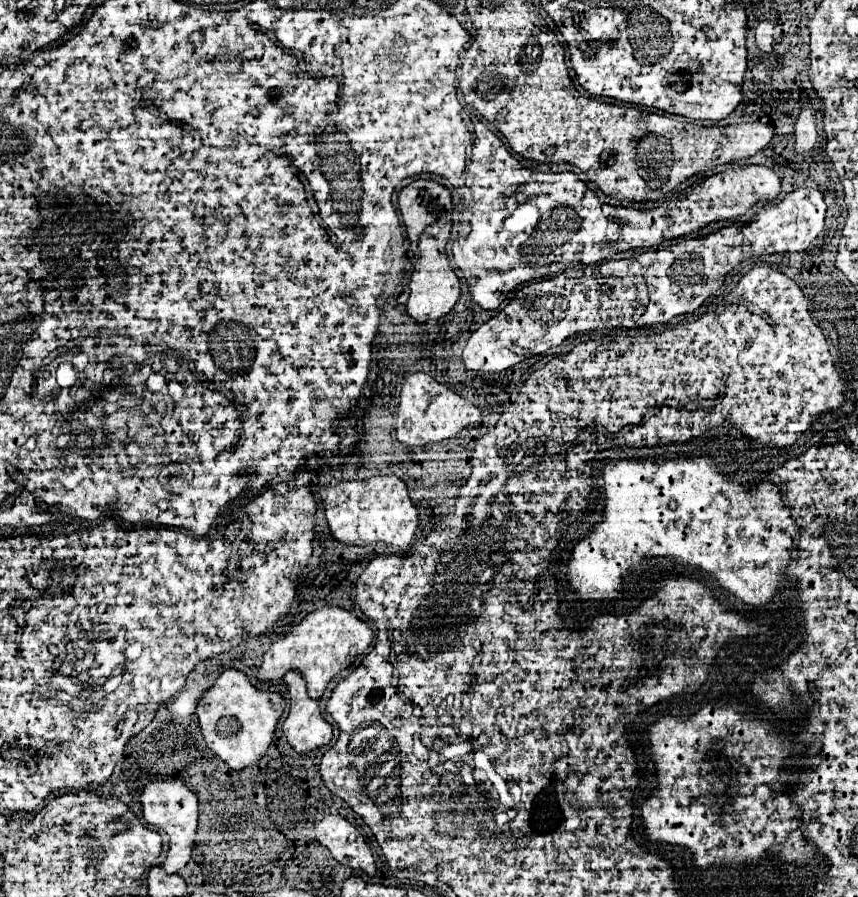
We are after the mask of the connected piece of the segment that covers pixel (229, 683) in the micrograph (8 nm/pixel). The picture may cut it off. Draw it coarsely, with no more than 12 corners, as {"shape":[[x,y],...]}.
{"shape":[[235,668],[201,696],[207,746],[253,766],[285,710]]}

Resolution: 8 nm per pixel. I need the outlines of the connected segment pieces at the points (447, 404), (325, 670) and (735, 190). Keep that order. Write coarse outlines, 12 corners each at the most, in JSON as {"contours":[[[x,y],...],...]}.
{"contours":[[[425,372],[401,388],[397,440],[425,446],[481,420]],[[339,606],[309,612],[263,656],[259,680],[287,670],[311,698],[373,640]],[[763,164],[703,176],[707,216],[737,218],[773,200],[781,178]]]}

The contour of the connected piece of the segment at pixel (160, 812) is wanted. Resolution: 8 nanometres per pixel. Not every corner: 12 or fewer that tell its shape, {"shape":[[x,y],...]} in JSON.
{"shape":[[183,780],[149,782],[141,794],[147,824],[167,832],[163,868],[191,858],[199,800]]}

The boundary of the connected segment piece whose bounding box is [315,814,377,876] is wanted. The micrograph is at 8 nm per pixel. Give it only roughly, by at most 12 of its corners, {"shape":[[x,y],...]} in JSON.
{"shape":[[343,816],[315,824],[315,836],[337,862],[375,874],[365,838]]}

